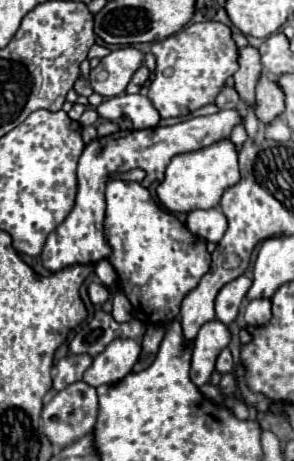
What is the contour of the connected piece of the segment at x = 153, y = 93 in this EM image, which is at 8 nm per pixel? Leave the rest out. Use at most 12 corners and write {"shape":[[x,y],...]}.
{"shape":[[192,23],[154,43],[164,119],[214,103],[238,71],[232,31]]}

